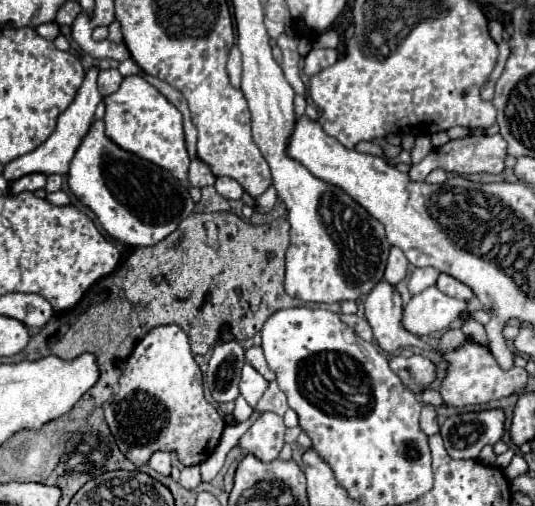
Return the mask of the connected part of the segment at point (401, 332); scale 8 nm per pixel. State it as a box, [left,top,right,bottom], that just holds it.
[365,282,425,352]

